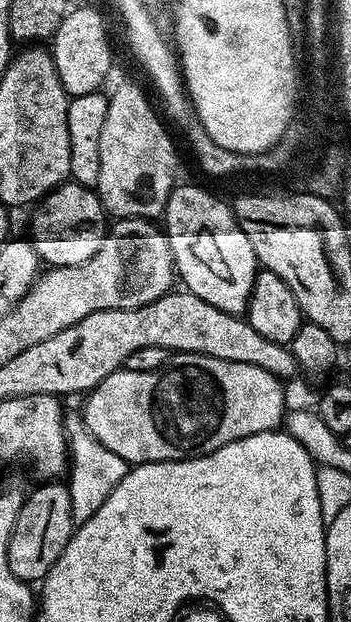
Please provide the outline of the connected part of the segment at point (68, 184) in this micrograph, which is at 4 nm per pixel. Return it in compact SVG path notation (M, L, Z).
M68 180L42 199L37 209L39 211L31 218L29 239L48 267L85 264L85 260L92 258L103 247L108 237L109 215L98 193L90 186Z

